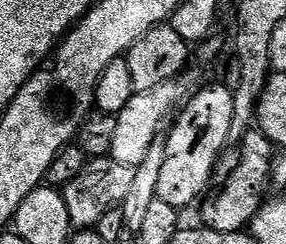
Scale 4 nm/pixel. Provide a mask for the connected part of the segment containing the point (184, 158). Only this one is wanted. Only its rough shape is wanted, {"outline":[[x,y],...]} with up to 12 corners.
{"outline":[[233,93],[190,98],[166,131],[157,198],[196,205],[229,143]]}

